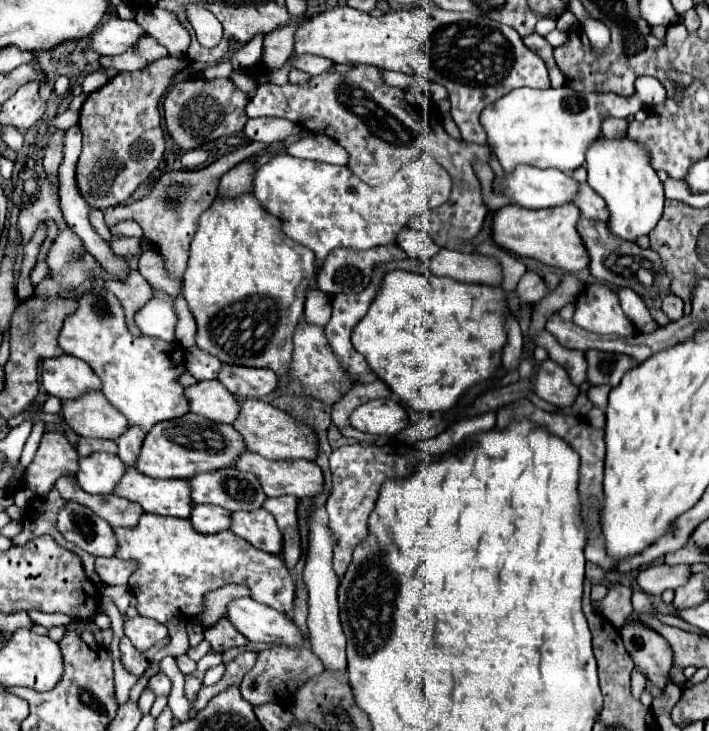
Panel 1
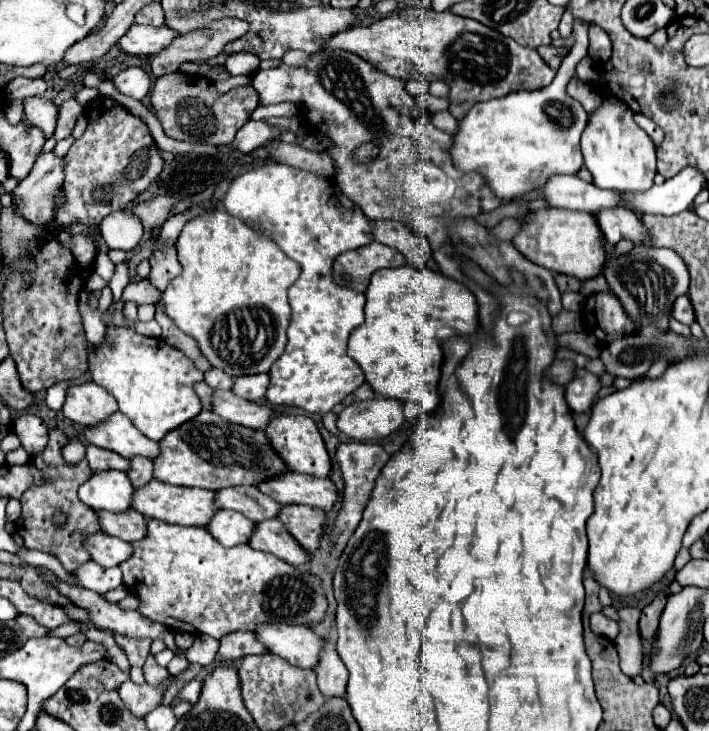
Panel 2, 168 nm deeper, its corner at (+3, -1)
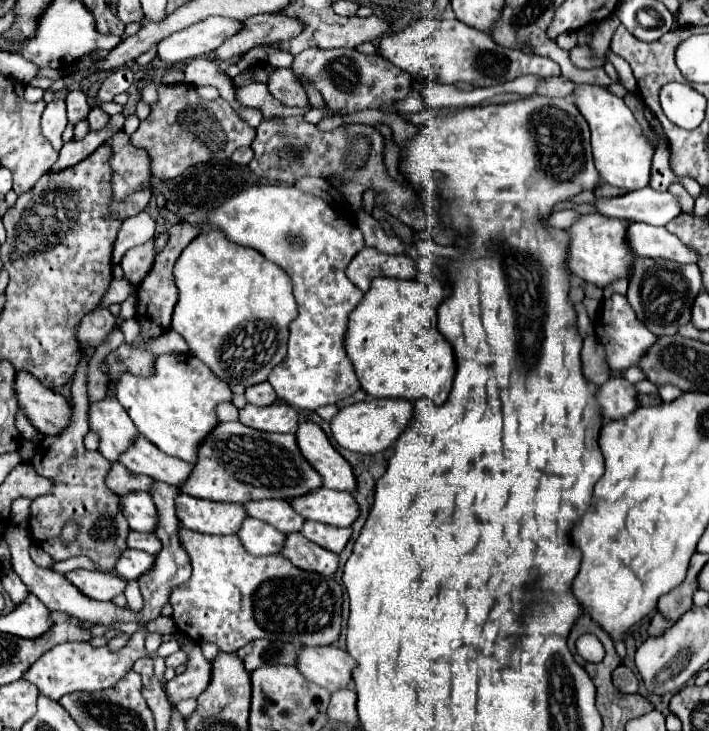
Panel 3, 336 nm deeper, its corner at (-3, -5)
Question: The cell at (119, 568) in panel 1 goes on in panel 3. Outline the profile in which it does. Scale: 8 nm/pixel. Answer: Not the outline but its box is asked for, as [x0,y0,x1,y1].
[65,569,125,601]

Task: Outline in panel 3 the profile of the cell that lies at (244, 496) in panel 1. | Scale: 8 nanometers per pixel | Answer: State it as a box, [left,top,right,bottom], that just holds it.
[243,499,305,533]

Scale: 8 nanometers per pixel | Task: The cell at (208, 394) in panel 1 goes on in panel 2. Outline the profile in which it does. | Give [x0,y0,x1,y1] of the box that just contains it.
[213,391,275,429]

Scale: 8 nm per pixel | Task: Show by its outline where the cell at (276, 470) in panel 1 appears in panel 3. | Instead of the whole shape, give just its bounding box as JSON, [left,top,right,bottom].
[289,487,359,527]

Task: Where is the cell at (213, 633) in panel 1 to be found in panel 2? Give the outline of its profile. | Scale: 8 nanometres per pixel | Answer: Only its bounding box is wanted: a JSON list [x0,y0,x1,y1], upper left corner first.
[215,631,267,661]

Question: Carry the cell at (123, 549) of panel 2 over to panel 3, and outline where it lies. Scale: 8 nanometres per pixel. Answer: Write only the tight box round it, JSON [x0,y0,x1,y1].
[115,549,155,579]

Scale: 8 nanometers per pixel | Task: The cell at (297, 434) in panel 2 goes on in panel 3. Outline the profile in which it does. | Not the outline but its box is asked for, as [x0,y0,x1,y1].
[295,421,355,493]

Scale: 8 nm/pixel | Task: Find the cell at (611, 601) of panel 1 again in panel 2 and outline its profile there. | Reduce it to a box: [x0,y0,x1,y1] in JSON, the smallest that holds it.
[615,607,643,677]

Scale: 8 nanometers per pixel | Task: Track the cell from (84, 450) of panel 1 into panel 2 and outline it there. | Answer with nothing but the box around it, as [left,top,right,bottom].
[87,445,131,473]

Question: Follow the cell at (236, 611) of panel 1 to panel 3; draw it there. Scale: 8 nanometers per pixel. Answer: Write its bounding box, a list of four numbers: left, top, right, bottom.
[297,647,353,691]

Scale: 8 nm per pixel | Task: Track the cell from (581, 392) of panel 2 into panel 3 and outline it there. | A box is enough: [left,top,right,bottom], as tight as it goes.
[595,377,637,419]

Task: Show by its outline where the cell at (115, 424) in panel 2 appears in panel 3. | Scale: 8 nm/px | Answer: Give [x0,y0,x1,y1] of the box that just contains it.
[119,435,193,487]

